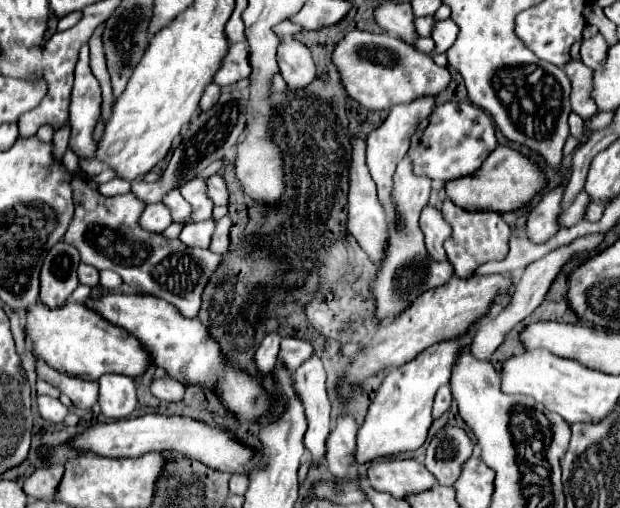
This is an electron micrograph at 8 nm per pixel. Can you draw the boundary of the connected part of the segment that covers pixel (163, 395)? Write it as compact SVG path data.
M166 376L166 378L154 380L154 384L150 386L150 392L164 402L180 402L184 398L184 384Z

